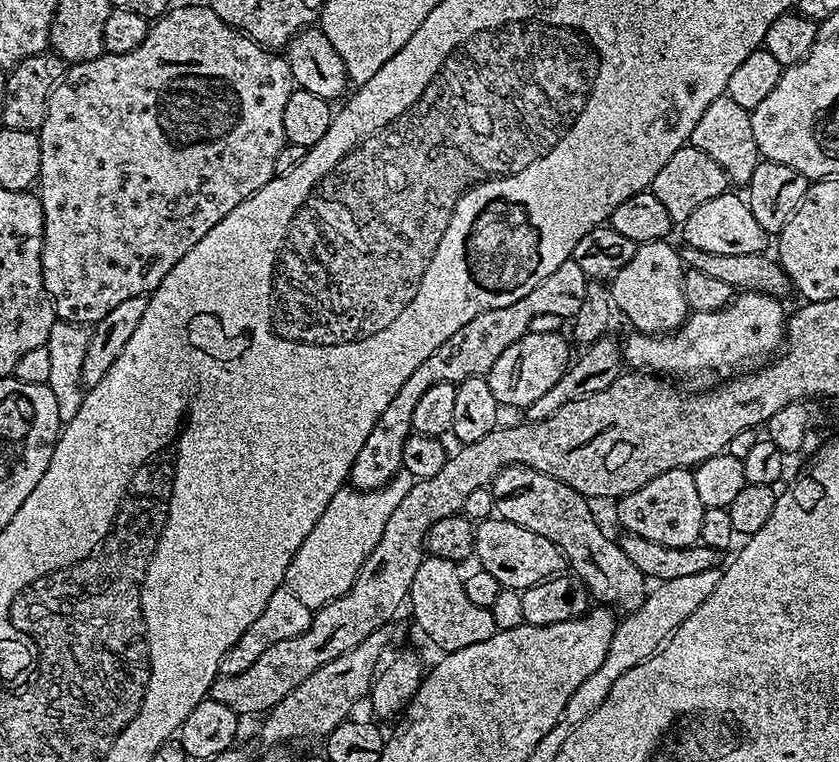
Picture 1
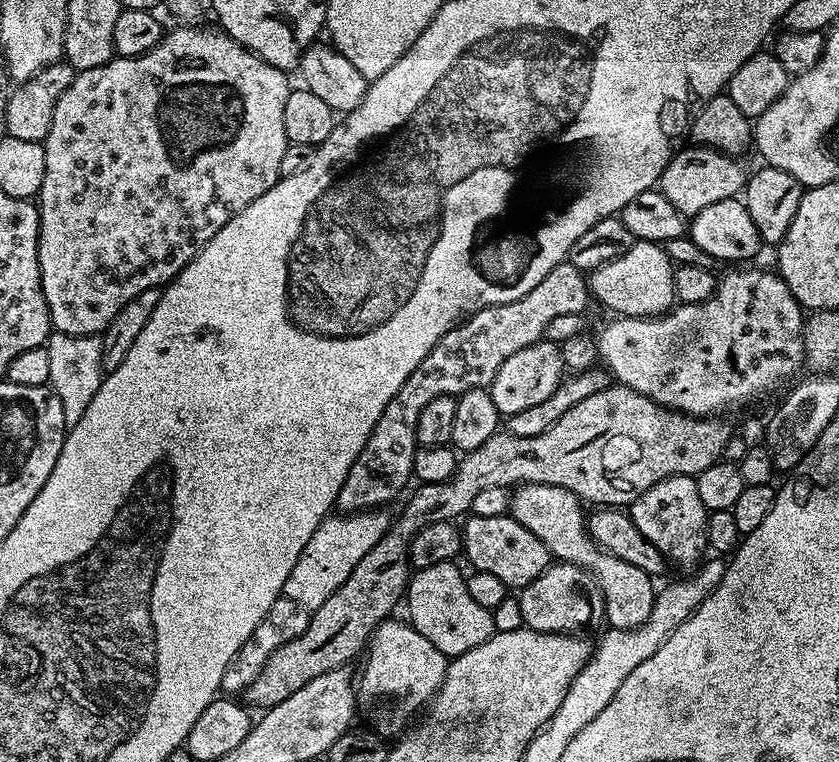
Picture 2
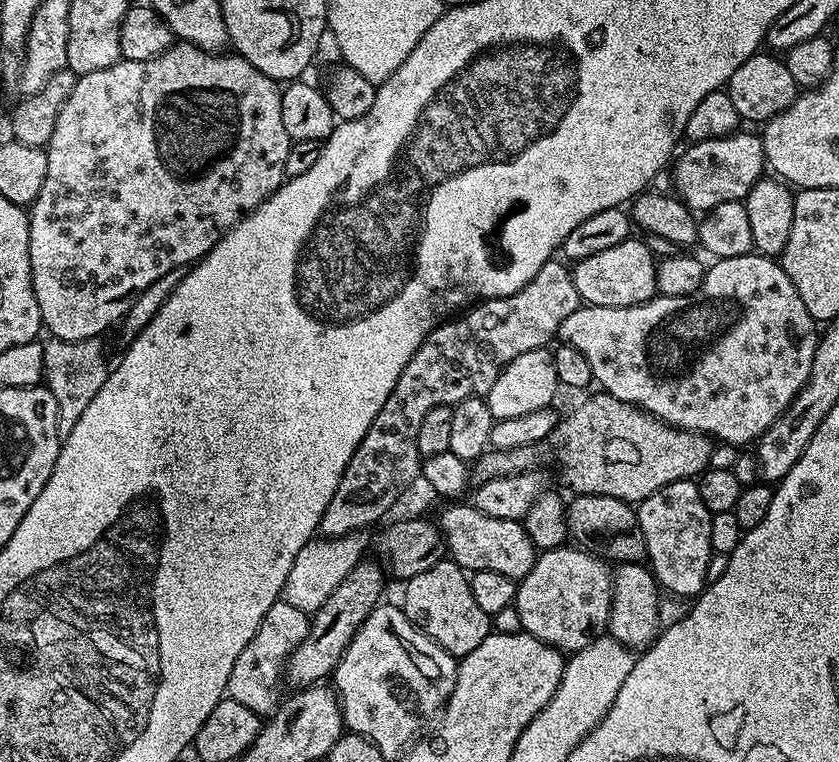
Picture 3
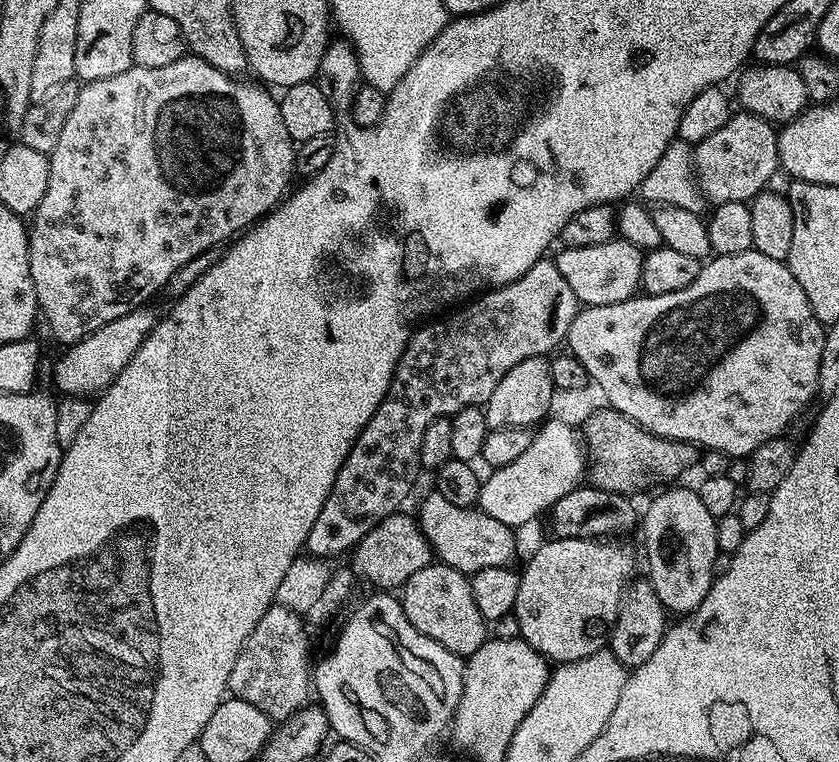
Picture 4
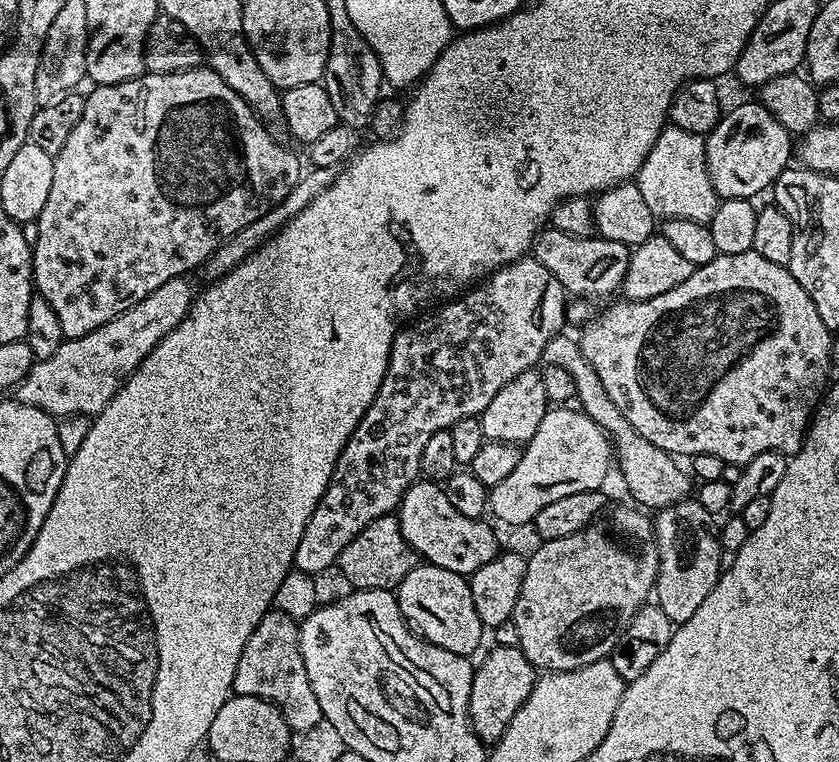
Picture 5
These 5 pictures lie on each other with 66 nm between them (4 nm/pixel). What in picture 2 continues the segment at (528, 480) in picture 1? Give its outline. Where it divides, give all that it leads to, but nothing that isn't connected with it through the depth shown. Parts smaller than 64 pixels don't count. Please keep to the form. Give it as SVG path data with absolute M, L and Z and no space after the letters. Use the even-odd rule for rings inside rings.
M521 484L511 493L510 515L543 542L557 561L574 564L591 575L604 599L604 620L608 628L630 630L650 618L658 591L657 585L652 585L653 577L596 545L588 532L585 505L573 492L549 484Z

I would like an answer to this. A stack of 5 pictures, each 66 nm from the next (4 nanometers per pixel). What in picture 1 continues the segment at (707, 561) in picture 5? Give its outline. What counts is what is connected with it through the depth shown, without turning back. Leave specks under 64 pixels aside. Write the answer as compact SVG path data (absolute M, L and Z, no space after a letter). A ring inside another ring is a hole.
M686 468L666 470L666 474L658 474L658 478L646 482L646 486L619 497L615 504L616 520L624 527L625 533L641 536L662 546L679 548L699 541L705 507L698 498L695 474L692 470Z

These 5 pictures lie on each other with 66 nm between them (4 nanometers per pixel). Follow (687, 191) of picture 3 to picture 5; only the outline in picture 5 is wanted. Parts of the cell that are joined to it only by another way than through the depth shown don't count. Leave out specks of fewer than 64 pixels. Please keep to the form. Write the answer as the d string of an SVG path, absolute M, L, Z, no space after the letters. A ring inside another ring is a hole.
M740 104L721 115L719 122L714 125L712 131L707 133L705 139L705 160L709 170L710 182L720 200L752 200L759 192L767 193L777 178L789 167L794 156L794 136L766 110L763 104Z

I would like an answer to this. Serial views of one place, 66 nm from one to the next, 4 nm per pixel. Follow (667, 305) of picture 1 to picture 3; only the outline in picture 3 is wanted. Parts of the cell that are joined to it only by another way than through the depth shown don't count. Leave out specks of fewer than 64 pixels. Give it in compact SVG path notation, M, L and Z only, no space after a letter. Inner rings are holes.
M636 239L623 240L618 246L610 246L610 250L598 250L598 254L590 254L590 258L582 258L571 265L574 286L585 305L634 306L657 295L657 257L643 239Z

